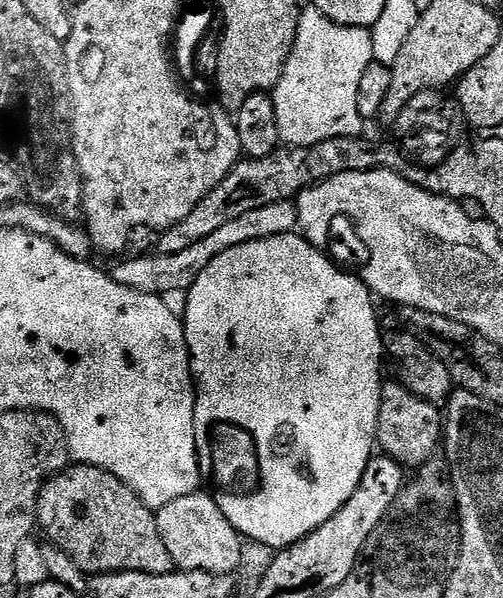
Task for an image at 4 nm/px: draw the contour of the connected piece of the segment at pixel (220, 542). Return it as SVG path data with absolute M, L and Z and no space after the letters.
M199 492L180 496L180 500L172 500L172 504L164 504L157 513L158 527L162 533L164 544L172 556L175 567L180 570L207 570L213 574L234 574L237 566L242 562L243 539L237 530L228 524L224 512L218 507L213 497L205 498L205 493Z

